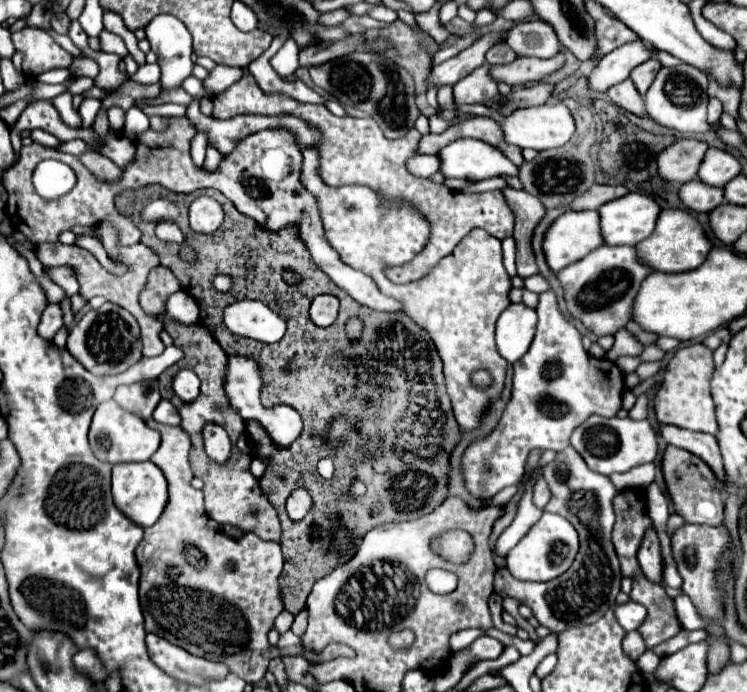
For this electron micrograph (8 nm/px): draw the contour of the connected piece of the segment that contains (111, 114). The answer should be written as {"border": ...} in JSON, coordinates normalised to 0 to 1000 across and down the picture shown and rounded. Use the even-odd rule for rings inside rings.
{"border":[[[150,155],[143,162],[147,185],[159,189],[166,182],[167,162],[159,155]]]}

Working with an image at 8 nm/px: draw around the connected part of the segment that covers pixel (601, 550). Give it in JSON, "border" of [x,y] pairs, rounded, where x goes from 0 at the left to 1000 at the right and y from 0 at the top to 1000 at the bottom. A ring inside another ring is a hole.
{"border":[[[756,646],[754,652],[748,652],[743,666],[727,675],[724,689],[732,695],[738,707],[738,721],[730,730],[730,738],[746,741],[764,753],[764,759],[770,759],[778,779],[778,793],[764,822],[759,822],[751,834],[730,842],[700,842],[684,834],[679,822],[668,822],[663,828],[663,857],[681,860],[673,863],[673,880],[681,889],[695,892],[695,874],[708,874],[716,886],[716,895],[724,903],[735,906],[738,915],[751,915],[754,909],[791,903],[799,895],[805,895],[810,883],[823,874],[823,863],[831,854],[834,834],[818,785],[818,764],[823,756],[823,738],[818,724],[826,707],[821,704],[813,686],[791,681],[767,646]]]}

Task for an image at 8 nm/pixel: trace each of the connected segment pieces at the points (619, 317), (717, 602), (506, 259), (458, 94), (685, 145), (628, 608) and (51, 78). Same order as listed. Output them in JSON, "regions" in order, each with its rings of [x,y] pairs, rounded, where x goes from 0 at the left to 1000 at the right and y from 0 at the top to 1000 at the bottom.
{"regions":[[[[805,354],[778,377],[748,392],[748,406],[756,418],[759,447],[764,458],[775,461],[791,481],[823,484],[847,461],[847,435],[858,415],[858,406],[871,395],[869,383],[861,383],[853,371],[853,360],[842,354]]],[[[898,741],[896,753],[893,753],[893,773],[896,776],[901,773],[901,779],[898,779],[901,805],[904,805],[906,822],[914,834],[914,857],[928,868],[928,874],[933,877],[933,886],[938,889],[938,895],[946,897],[946,903],[941,906],[949,918],[946,921],[946,932],[949,932],[946,970],[949,970],[949,975],[960,975],[976,958],[976,932],[973,932],[973,918],[971,918],[971,909],[968,909],[968,863],[965,863],[965,854],[960,851],[960,842],[957,842],[960,822],[963,822],[963,808],[965,808],[968,796],[973,790],[979,790],[976,767],[973,767],[971,759],[963,759],[963,762],[917,759],[917,750],[909,741]]],[[[687,342],[673,348],[673,383],[684,400],[692,395],[689,392],[689,345]]],[[[655,94],[639,97],[606,123],[606,140],[612,152],[639,152],[663,140],[665,134],[665,120],[655,105]]],[[[904,204],[893,212],[880,233],[882,253],[898,264],[920,264],[933,256],[936,238],[944,227],[946,207],[941,204]]],[[[839,868],[839,871],[834,871],[834,874],[823,874],[821,886],[823,886],[826,900],[829,900],[837,912],[850,912],[850,909],[861,900],[861,892],[866,889],[866,883],[861,880],[861,874],[855,874],[855,871],[850,871],[850,868]]],[[[78,98],[51,108],[47,116],[62,121],[80,121],[95,111],[95,103],[91,98]]]]}

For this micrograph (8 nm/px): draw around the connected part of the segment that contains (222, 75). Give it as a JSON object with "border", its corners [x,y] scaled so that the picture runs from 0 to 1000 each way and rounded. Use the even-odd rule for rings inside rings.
{"border":[[[290,94],[280,104],[280,108],[272,116],[272,123],[276,129],[276,140],[296,134],[317,118],[327,108],[323,98]],[[288,118],[292,118],[292,132],[289,130]]]}

